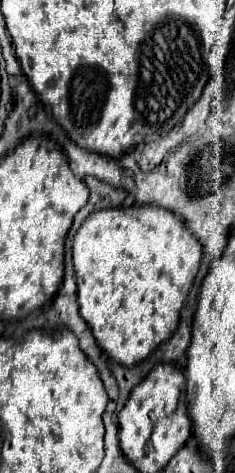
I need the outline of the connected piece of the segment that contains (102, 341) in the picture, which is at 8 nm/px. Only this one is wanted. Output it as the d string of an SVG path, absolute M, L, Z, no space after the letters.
M134 204L130 208L110 208L90 214L74 238L74 268L80 314L92 328L98 346L122 366L130 368L142 362L176 332L180 310L188 300L200 262L202 244L186 224L166 208Z

